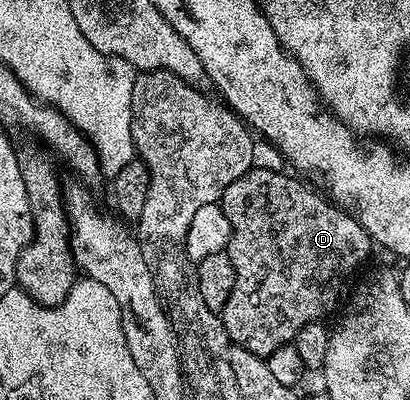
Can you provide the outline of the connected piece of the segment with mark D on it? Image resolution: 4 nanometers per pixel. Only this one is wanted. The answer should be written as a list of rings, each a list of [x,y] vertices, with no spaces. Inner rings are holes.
[[[252,167],[250,172],[237,178],[237,182],[225,186],[221,201],[231,227],[225,251],[233,262],[235,275],[233,294],[229,294],[229,302],[225,302],[221,319],[227,339],[234,347],[266,358],[279,347],[290,345],[302,328],[326,321],[326,316],[340,307],[343,287],[352,283],[351,275],[366,262],[373,241],[350,211],[342,212],[295,176],[286,176],[275,168],[259,167]]]

